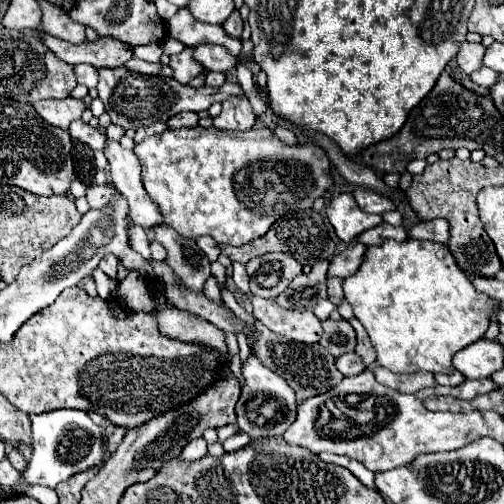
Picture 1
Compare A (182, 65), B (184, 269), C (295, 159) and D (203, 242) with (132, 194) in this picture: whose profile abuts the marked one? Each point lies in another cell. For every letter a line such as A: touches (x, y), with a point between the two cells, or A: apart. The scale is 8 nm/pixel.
A: apart
B: touches (155, 227)
C: touches (145, 188)
D: apart

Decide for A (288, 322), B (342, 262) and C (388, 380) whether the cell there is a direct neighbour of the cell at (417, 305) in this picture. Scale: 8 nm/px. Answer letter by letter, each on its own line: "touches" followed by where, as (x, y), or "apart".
A: apart
B: touches (359, 265)
C: touches (405, 373)

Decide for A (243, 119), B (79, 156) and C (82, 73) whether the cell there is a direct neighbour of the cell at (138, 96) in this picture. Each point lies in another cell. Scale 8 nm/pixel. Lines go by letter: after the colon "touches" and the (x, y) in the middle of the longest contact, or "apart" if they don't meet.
A: touches (233, 96)
B: apart
C: touches (98, 77)

